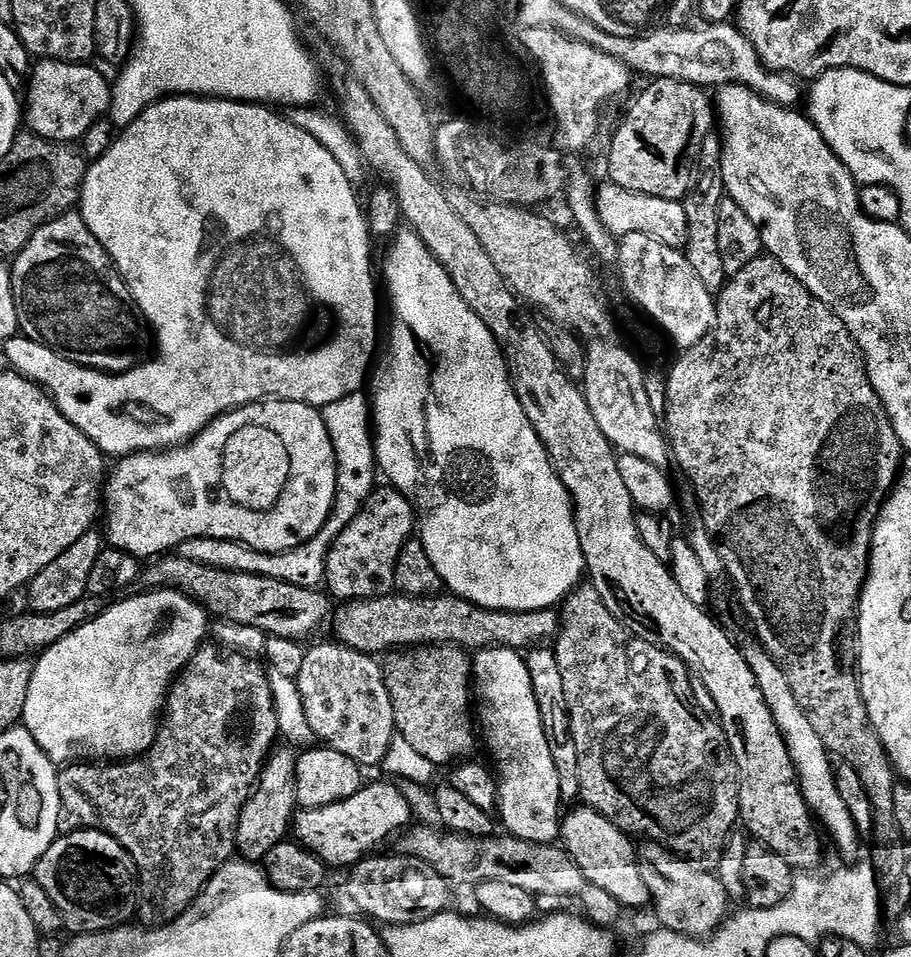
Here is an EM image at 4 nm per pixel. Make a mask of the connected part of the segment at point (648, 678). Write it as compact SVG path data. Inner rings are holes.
M584 582L568 593L562 604L562 619L559 633L554 640L554 651L558 658L558 670L562 670L562 687L566 689L566 706L570 718L570 743L576 747L578 766L576 779L580 781L579 799L587 807L600 816L605 816L610 823L618 826L629 836L639 838L648 836L649 841L663 844L669 852L683 856L689 862L704 862L700 860L715 861L723 853L725 844L733 835L732 827L740 820L740 799L738 798L738 781L736 779L736 763L732 760L732 752L728 748L728 735L711 715L703 716L700 713L698 693L693 687L693 677L681 660L671 652L664 651L659 644L635 636L615 616L614 613L598 598L598 590L592 588L591 583Z

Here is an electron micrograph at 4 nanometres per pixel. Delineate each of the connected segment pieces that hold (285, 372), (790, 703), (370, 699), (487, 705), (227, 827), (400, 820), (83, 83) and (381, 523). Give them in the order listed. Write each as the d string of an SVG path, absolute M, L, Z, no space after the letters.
M173 96L166 100L160 100L157 104L151 104L150 107L142 113L138 119L130 125L129 128L123 129L117 135L115 142L110 146L110 150L106 150L106 154L102 154L97 160L91 161L88 166L88 173L84 179L84 187L80 190L80 203L78 211L84 217L86 226L90 226L90 230L94 234L94 238L98 238L98 242L108 251L108 256L125 284L128 285L132 300L140 309L140 315L145 321L152 323L152 328L156 331L156 340L160 343L160 353L157 354L156 360L149 359L138 368L132 368L119 377L120 384L72 384L72 372L74 366L66 358L62 358L54 350L50 350L44 344L39 344L33 340L29 340L23 334L17 334L3 345L3 355L8 357L9 365L20 375L25 376L27 380L32 380L39 384L45 392L51 395L52 401L58 406L58 410L62 410L65 418L74 426L78 426L78 430L82 430L82 434L86 434L86 438L90 438L100 447L105 457L123 458L131 456L133 452L162 452L169 448L178 448L182 444L188 443L193 436L200 433L203 428L208 427L212 421L226 412L233 412L235 408L244 408L248 404L258 404L261 400L289 400L290 402L302 402L309 404L311 408L323 410L330 402L338 402L338 398L346 398L351 392L361 391L365 386L364 375L368 372L368 367L372 364L372 355L376 352L376 280L372 277L372 246L370 241L370 233L366 221L365 211L362 209L362 202L356 198L357 191L354 189L349 178L346 178L346 171L342 170L339 162L330 154L326 146L322 146L317 138L311 136L306 130L300 129L287 115L279 116L279 111L273 110L268 106L258 104L241 104L239 100L213 100L211 98L201 98L199 96Z
M745 647L743 654L748 660L750 670L754 670L754 678L758 678L758 686L762 690L766 706L770 706L770 712L774 715L775 725L783 734L804 801L807 802L809 811L815 816L819 825L830 832L841 856L846 859L843 861L855 861L858 858L856 856L860 850L862 834L858 831L853 815L850 814L849 807L846 806L837 788L837 775L831 753L828 753L825 744L815 733L814 726L811 725L809 716L802 710L798 698L794 698L794 690L783 667L769 652L764 651L763 647L755 647Z
M339 642L332 644L316 644L305 651L302 668L296 672L294 679L300 697L306 722L312 727L312 735L327 747L346 754L355 764L380 766L390 749L390 742L397 733L394 708L387 690L385 669L375 664L373 657L367 652L356 652L353 648L345 648Z
M483 648L475 653L472 660L472 680L475 703L480 703L478 728L496 763L495 811L500 812L503 831L530 843L559 841L562 823L560 775L550 754L550 742L538 710L538 698L534 698L527 659L512 648Z
M208 642L196 651L192 661L184 667L184 671L176 677L166 701L166 711L162 716L156 734L156 743L151 750L145 752L139 758L129 759L127 762L77 762L67 765L59 773L58 787L60 789L60 811L62 820L69 829L99 828L101 832L110 834L132 856L136 864L139 879L148 883L150 891L156 895L156 912L160 918L175 918L187 910L195 902L196 897L204 891L208 881L219 870L220 865L231 861L236 852L236 827L240 812L244 808L244 802L248 799L265 760L273 751L274 745L280 736L278 726L278 714L272 697L272 682L265 665L239 650L233 650L227 646L221 646L216 642Z
M365 783L349 800L339 800L330 806L305 808L294 816L294 836L305 848L319 856L325 865L351 869L352 865L373 855L379 844L392 835L403 833L413 823L408 800L392 784Z
M40 60L31 69L26 95L26 124L35 135L57 142L83 141L86 130L107 113L112 88L91 63L71 64L65 60Z
M380 486L353 516L356 517L337 534L324 560L327 591L333 597L344 596L340 598L367 598L391 593L394 566L401 552L405 551L408 535L411 532L413 535L418 524L412 502L395 488Z

